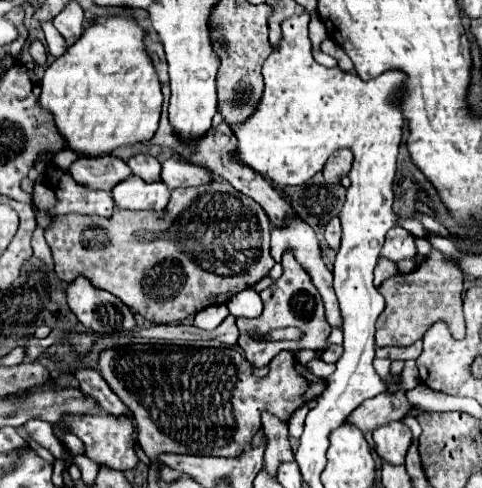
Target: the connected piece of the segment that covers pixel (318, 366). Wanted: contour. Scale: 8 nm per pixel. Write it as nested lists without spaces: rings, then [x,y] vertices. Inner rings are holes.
[[[312,359],[306,367],[308,367],[310,373],[314,373],[316,377],[322,377],[322,379],[328,379],[334,373],[334,365],[332,363],[324,363],[322,359]]]

